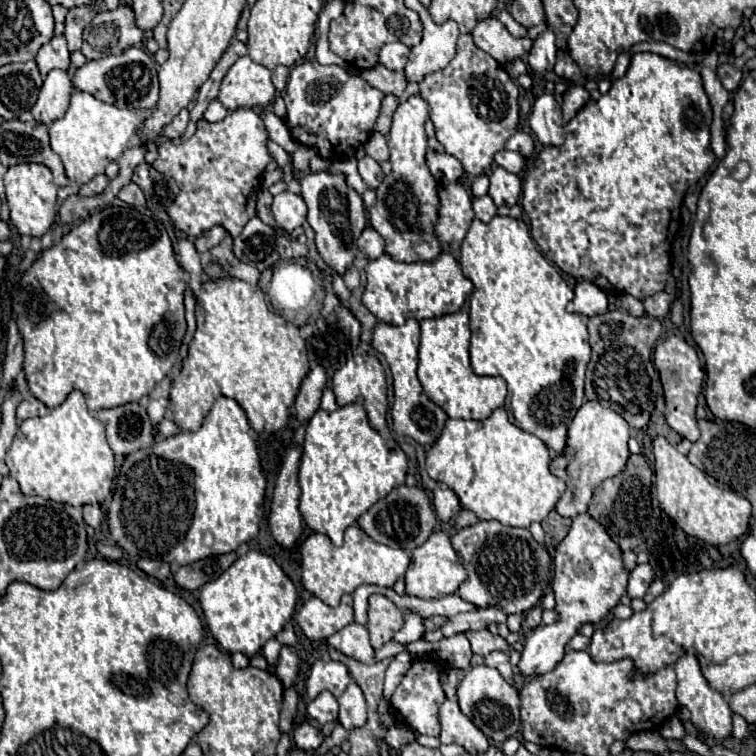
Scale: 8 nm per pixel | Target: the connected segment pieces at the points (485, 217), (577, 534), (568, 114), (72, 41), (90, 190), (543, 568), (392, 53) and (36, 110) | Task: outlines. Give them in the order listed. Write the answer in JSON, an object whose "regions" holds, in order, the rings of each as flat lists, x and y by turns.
{"regions":[[[488,194,480,196,480,198,474,198,472,204,474,204,476,218,480,218,482,222,490,222,496,216,496,204,492,202,492,198]],[[588,512,576,516,572,520,572,528,568,536,560,542,554,556,554,576,552,576,552,590,556,596,558,620,554,624,542,624,534,628,532,636,524,644,522,658,518,668,524,676,544,674,550,672,564,656,566,644,580,632,584,624,598,624,602,622,608,612,612,612,620,598,626,596,630,572,624,568,622,550,620,546,608,536,608,530,588,516]],[[574,86,564,94,564,102,562,102,562,114,564,114,564,122,572,120,574,114,590,100,590,94,584,86]],[[84,4,84,6,76,6,70,8,66,14,66,42,68,42,68,50,80,50,82,46,82,30,92,22,92,18,96,16,94,6,92,4]],[[98,174,96,178,92,178,88,184,84,184,84,186,80,188,78,196,96,196,96,194,104,192,106,184,108,184,108,178,106,178,104,174]],[[496,520,478,522,452,536,452,546,468,570,468,578,460,584,458,594,478,608,494,606,504,614,522,614,540,602,550,582,552,558,546,548,532,538,530,530,504,526]],[[400,42,386,44,386,46,380,50,380,62,382,62,388,70,402,72,402,70,404,70,404,64,408,62,408,52,410,52,410,48,404,46,404,44,400,44]],[[52,70,44,78,38,102,32,108,34,120,40,120,46,126,56,122,60,116,64,116,70,102,70,94,72,94,72,82,68,72]]]}

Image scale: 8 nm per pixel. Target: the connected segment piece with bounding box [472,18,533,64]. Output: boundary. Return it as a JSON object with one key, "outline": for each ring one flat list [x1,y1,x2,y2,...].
{"outline":[[496,18,480,20,472,30,472,38,480,50,488,52,500,64,520,58,530,49,526,44,533,44,527,35,524,38,514,38]]}

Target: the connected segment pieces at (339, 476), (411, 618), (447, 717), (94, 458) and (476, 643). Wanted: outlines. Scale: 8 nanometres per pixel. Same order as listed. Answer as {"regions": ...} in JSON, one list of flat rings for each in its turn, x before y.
{"regions":[[[352,402,336,408,334,412,318,410,308,420,308,428,306,428,304,452,302,452,300,474,298,474,298,484,302,490,298,510,304,522,308,524,308,528,312,528,314,532,326,534,336,546,340,546,346,528,352,526,360,518,360,514,364,514,370,506,374,506,378,500,388,496,388,492,392,492,396,486,404,484,406,470,408,470,406,454,394,440,380,438,380,434,370,426,368,414,362,404]],[[408,610,406,612,406,622,400,628,400,632,396,632,394,640,400,644,408,644,414,640,420,640,424,636,424,618,418,612]],[[446,700,440,706,440,724,442,724,440,734,442,744,460,744,474,754,482,754,490,746,484,732,480,732,480,728,476,728,472,720,468,720,468,716,460,712,456,700]],[[74,390,58,408,52,408,46,416,24,420,6,454,6,464,26,496,42,496,70,506,102,504,112,488,114,470,116,470,114,452,110,450,104,436,104,424,100,424,100,420,96,420,96,416,88,410,80,390]],[[472,630,472,632,466,632,466,636,468,636,470,644,472,644,474,654,486,656,492,650,500,650,500,652,506,652,506,654,510,652,510,644,502,636,492,634,488,630,476,630,476,632]]]}

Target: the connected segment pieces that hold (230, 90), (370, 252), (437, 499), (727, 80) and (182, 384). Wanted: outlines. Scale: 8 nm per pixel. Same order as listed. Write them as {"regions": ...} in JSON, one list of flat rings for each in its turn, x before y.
{"regions":[[[248,56,236,60,222,80,218,102,228,108,252,108,266,110,276,98,276,88,270,80,272,72,262,64,256,64]],[[366,228,362,232,362,236,358,238,358,250,364,252,370,260,380,258,384,254,384,240,380,238,380,234,374,228]],[[440,484,436,490,434,490,434,508,436,508,436,514,440,520,450,520,454,518,458,512,460,512,460,500,456,496,456,492,452,492,448,486]],[[720,64,718,66,718,76,720,76,720,82,722,86,728,90,728,92,734,92,742,80,742,72,736,70,734,66,730,64]],[[220,278,216,282,202,284,202,292,196,300,198,328,188,350,188,358,182,362,178,378,170,390,172,416,182,430,196,430,204,422,218,396,234,398,246,412,252,430,256,432,278,432,288,426,290,410,300,392,304,376,310,372,306,342,298,334,298,328,286,322,282,316,266,308,264,292,258,286,246,284,238,278]]]}

